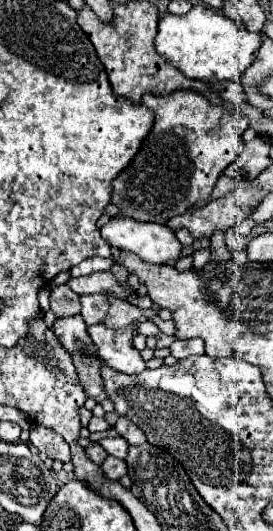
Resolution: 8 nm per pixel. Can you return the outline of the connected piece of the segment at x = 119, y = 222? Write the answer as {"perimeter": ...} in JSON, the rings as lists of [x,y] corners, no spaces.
{"perimeter":[[[116,216],[100,228],[100,234],[112,248],[134,252],[148,264],[160,266],[170,260],[178,260],[182,254],[182,244],[174,236],[174,230],[160,224]]]}

